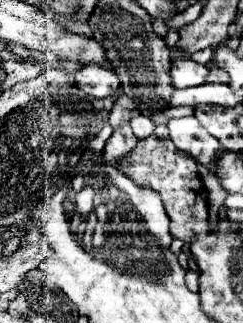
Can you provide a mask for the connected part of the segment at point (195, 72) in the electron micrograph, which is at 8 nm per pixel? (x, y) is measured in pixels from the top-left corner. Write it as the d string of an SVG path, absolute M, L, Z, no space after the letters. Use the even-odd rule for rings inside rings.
M175 57L171 63L171 77L177 89L201 85L205 83L207 75L209 75L209 67L195 63L191 57Z

